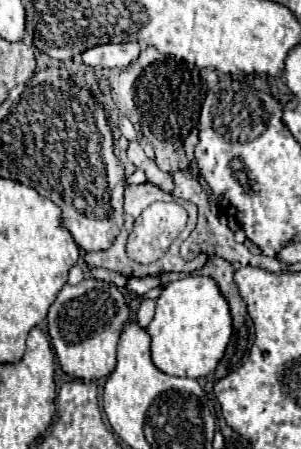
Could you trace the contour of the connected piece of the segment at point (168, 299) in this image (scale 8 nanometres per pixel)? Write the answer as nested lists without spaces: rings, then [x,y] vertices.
[[[187,275],[179,281],[169,283],[163,291],[161,297],[157,299],[157,309],[155,317],[147,327],[151,335],[151,359],[157,369],[161,369],[167,375],[177,375],[177,377],[205,377],[213,373],[225,353],[225,347],[231,337],[231,313],[225,297],[221,295],[219,287],[215,285],[213,279],[207,277],[197,277],[197,275]]]

